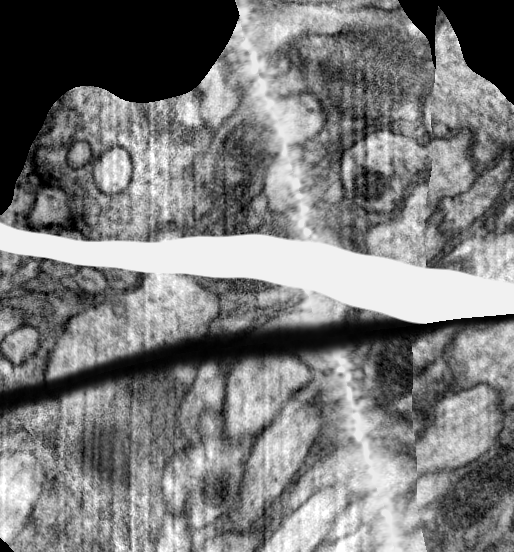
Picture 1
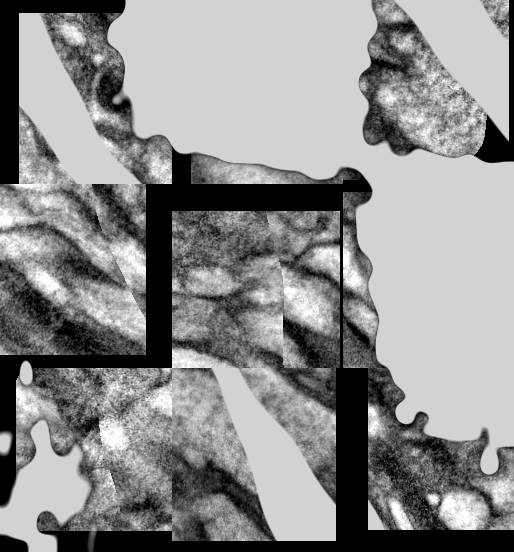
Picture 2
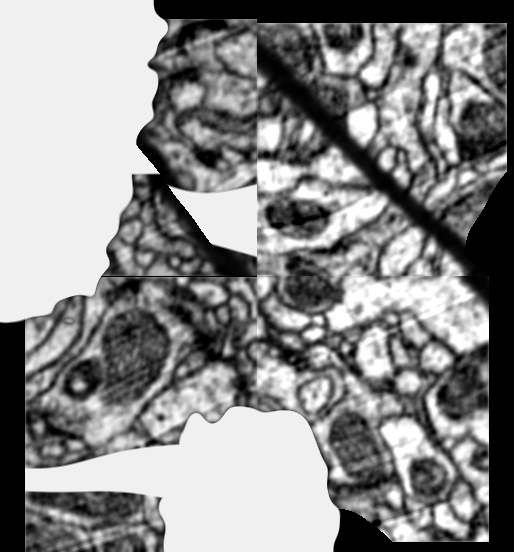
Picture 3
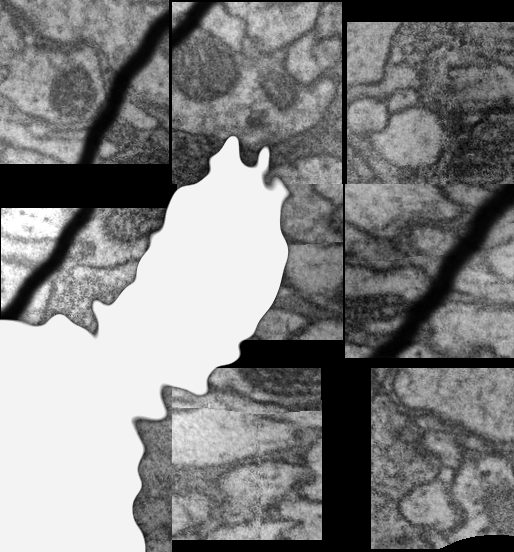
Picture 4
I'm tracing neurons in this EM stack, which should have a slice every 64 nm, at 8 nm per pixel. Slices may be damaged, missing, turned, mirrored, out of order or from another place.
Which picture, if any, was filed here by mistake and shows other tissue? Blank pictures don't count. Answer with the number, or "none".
3

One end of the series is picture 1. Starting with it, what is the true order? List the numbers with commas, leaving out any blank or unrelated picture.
1, 2, 4

